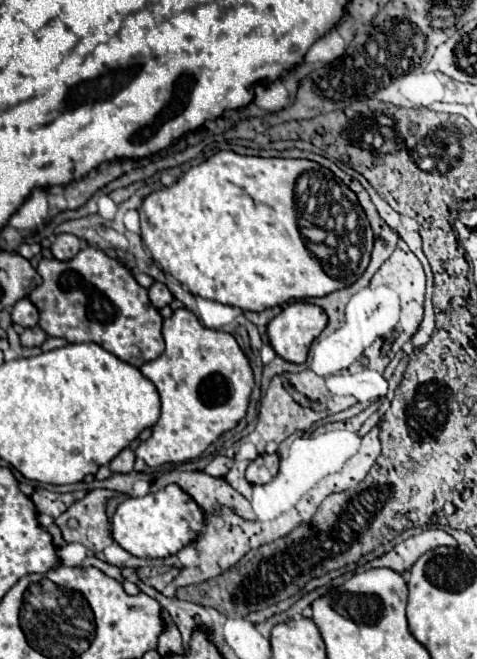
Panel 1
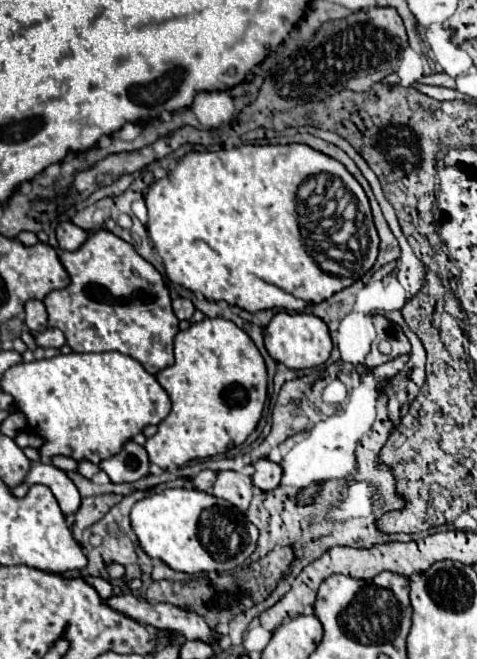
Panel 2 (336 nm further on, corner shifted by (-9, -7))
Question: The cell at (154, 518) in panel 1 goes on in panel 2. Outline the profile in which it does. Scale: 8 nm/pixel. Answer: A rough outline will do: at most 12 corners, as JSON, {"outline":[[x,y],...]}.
{"outline":[[190,488],[138,500],[142,550],[186,574],[232,570],[258,528]]}

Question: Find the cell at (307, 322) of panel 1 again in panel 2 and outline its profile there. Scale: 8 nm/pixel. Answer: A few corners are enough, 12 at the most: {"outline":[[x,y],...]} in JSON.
{"outline":[[278,312],[264,346],[292,370],[330,358],[332,340],[318,316]]}

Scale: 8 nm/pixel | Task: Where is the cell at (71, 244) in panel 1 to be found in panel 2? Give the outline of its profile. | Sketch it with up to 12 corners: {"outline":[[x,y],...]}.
{"outline":[[70,220],[58,224],[62,250],[78,250],[88,232]]}

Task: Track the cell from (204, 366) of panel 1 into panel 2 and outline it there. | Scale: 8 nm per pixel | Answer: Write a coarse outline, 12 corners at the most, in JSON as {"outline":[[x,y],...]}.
{"outline":[[204,318],[156,374],[170,414],[144,444],[160,468],[242,444],[266,364],[250,336]]}

